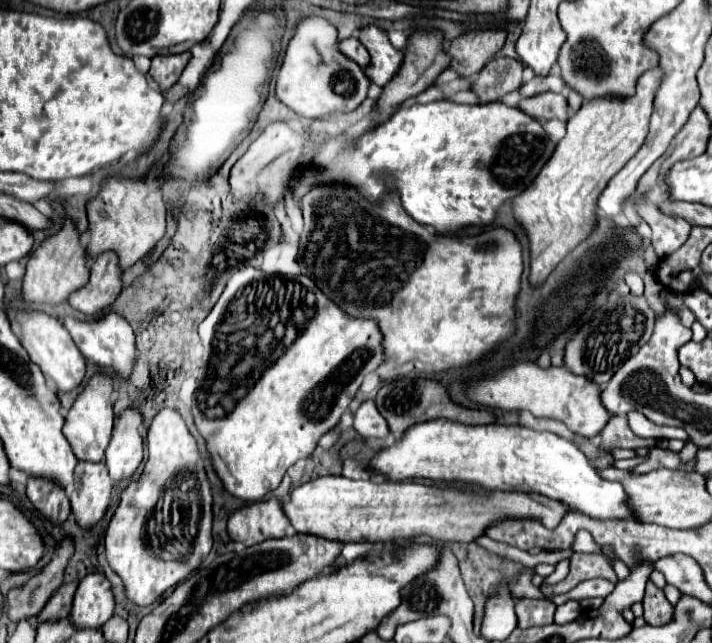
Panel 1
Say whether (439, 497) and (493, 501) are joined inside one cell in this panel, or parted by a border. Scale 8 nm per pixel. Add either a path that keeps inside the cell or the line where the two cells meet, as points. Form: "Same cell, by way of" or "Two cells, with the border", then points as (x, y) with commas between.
Same cell, by way of (466, 500)

